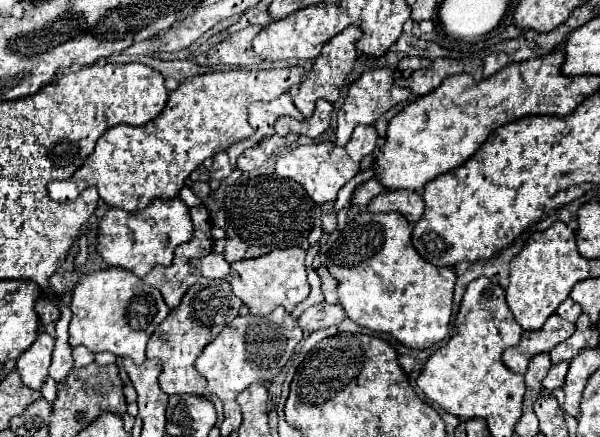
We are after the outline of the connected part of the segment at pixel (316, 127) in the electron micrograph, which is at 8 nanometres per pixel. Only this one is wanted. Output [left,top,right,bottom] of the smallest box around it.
[298,100,332,138]

